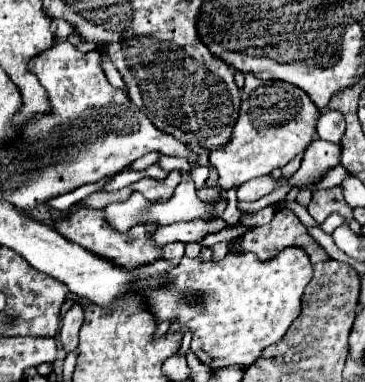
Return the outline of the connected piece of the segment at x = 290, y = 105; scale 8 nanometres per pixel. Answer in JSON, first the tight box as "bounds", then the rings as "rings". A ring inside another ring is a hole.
{"bounds":[198,76,318,206],"rings":[[[246,76],[240,116],[232,130],[232,136],[226,146],[210,152],[210,164],[216,168],[218,180],[214,184],[204,184],[198,190],[198,198],[204,204],[214,206],[220,200],[222,192],[238,188],[252,178],[272,174],[272,170],[286,166],[312,142],[318,116],[318,108],[300,88],[282,84],[278,80],[264,84],[256,76]]]}

